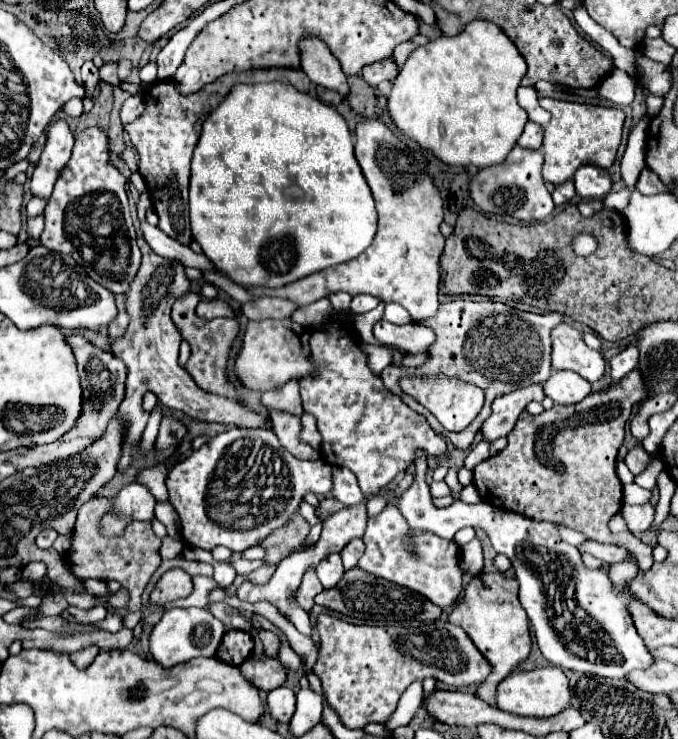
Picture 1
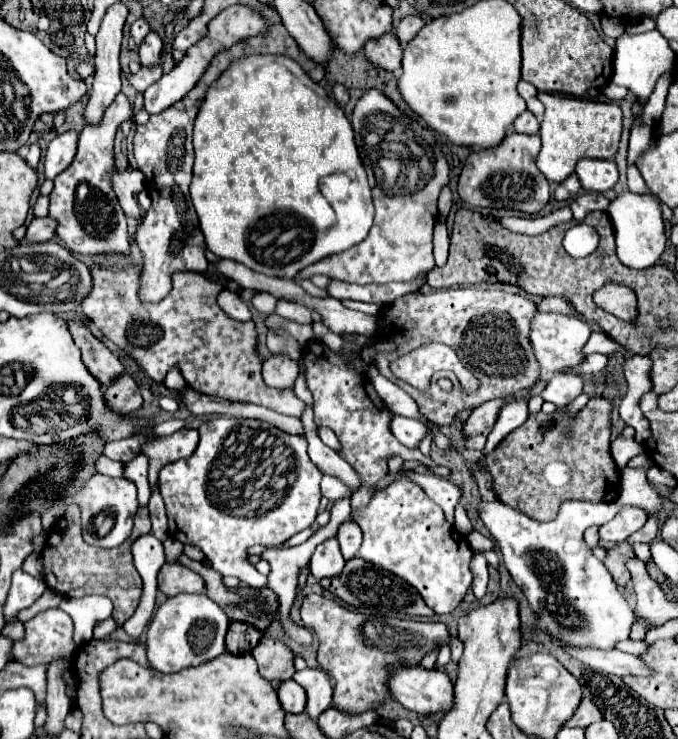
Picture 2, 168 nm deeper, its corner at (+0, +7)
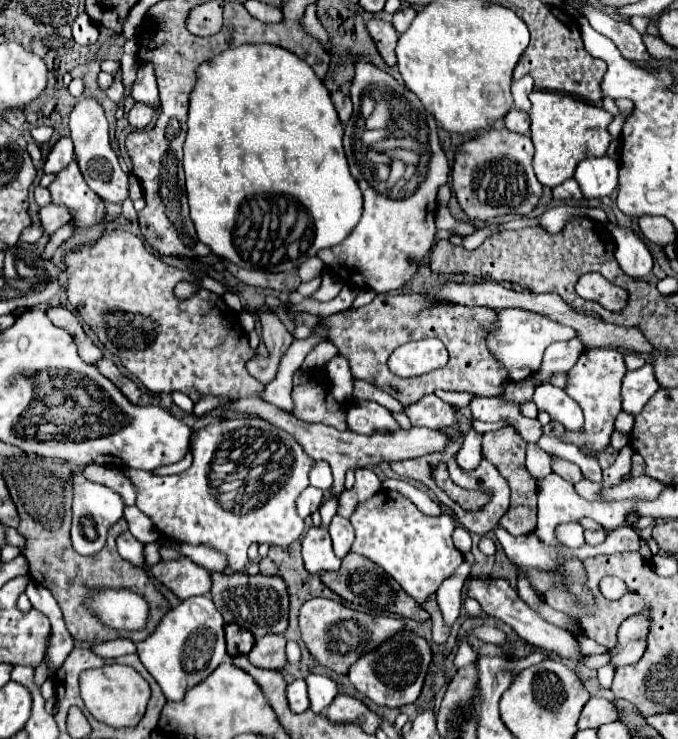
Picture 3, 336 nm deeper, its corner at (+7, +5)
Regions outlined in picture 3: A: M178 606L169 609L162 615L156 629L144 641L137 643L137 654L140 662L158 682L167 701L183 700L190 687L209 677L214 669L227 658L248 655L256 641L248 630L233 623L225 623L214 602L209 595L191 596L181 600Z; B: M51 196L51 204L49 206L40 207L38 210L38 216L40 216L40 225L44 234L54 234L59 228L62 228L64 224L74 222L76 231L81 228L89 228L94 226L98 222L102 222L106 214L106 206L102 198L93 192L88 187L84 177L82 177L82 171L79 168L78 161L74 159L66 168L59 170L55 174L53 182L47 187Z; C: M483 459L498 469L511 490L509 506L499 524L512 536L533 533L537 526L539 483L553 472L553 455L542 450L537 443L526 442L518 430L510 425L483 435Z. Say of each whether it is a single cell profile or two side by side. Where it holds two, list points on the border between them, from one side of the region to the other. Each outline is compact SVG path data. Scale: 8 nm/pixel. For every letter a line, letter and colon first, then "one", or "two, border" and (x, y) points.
A: two, border (225, 623), (223, 625), (223, 632), (226, 655), (228, 657)
B: two, border (51, 203), (62, 205), (69, 212), (71, 220)
C: two, border (529, 444), (525, 450), (525, 466), (538, 483)

